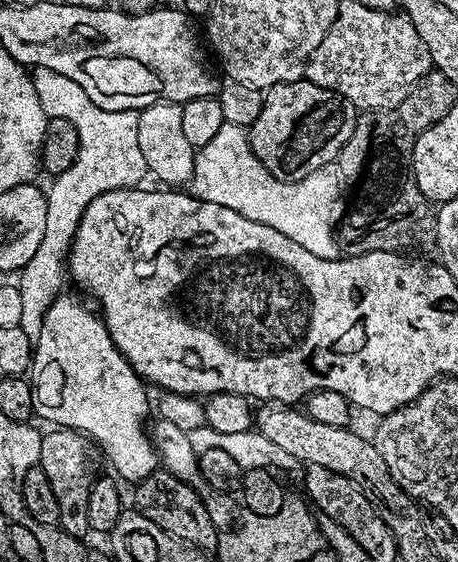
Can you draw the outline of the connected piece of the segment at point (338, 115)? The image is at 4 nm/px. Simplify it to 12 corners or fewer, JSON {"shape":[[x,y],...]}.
{"shape":[[302,80],[264,91],[253,155],[284,182],[330,165],[357,107]]}

